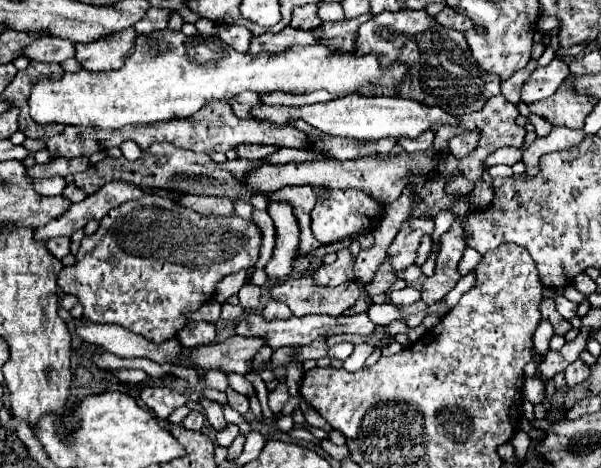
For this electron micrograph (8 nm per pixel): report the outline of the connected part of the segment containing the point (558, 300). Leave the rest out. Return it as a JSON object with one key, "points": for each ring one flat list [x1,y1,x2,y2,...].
{"points":[[555,294,555,296,553,296,553,300,555,300,555,306,557,306,557,310,561,312,561,316,563,316,563,318,571,320,571,318,575,318,575,316,577,316,577,304,569,302,563,294]]}

